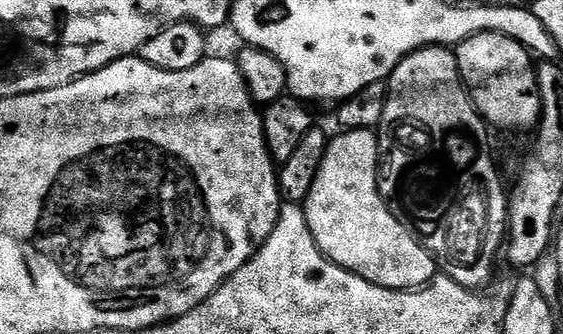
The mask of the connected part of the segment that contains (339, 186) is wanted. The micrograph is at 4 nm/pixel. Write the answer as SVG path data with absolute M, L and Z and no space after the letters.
M344 129L339 133L329 138L318 177L314 177L314 185L302 204L318 249L334 265L379 287L395 291L425 287L436 278L438 268L432 254L398 222L380 196L376 184L376 167L380 163L377 132Z

